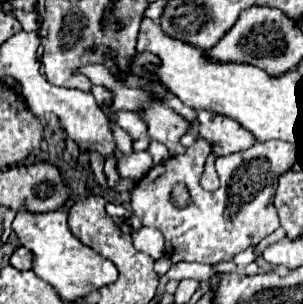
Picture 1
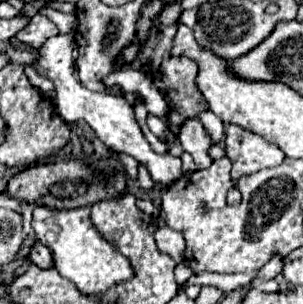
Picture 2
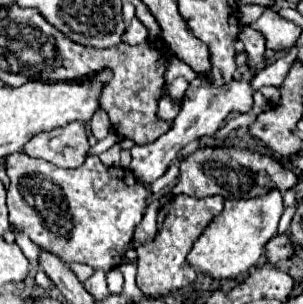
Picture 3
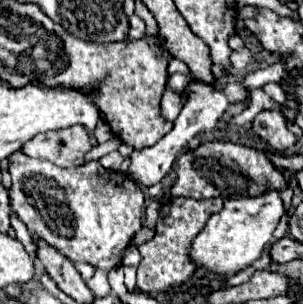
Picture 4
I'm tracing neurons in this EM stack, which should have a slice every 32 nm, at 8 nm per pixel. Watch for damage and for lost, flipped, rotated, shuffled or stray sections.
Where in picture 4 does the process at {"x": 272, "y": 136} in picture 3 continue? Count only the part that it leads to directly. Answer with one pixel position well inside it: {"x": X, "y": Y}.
{"x": 271, "y": 127}

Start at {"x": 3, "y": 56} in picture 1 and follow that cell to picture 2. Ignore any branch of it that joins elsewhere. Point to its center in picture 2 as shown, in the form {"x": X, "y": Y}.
{"x": 112, "y": 117}

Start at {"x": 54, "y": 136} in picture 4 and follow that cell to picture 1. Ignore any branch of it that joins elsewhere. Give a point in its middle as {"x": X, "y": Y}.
{"x": 228, "y": 138}

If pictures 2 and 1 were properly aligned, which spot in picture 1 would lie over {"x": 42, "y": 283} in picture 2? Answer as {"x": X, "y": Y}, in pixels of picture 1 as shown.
{"x": 19, "y": 284}

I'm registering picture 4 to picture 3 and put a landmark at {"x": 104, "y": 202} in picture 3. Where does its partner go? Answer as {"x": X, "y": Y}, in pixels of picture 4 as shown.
{"x": 105, "y": 202}

